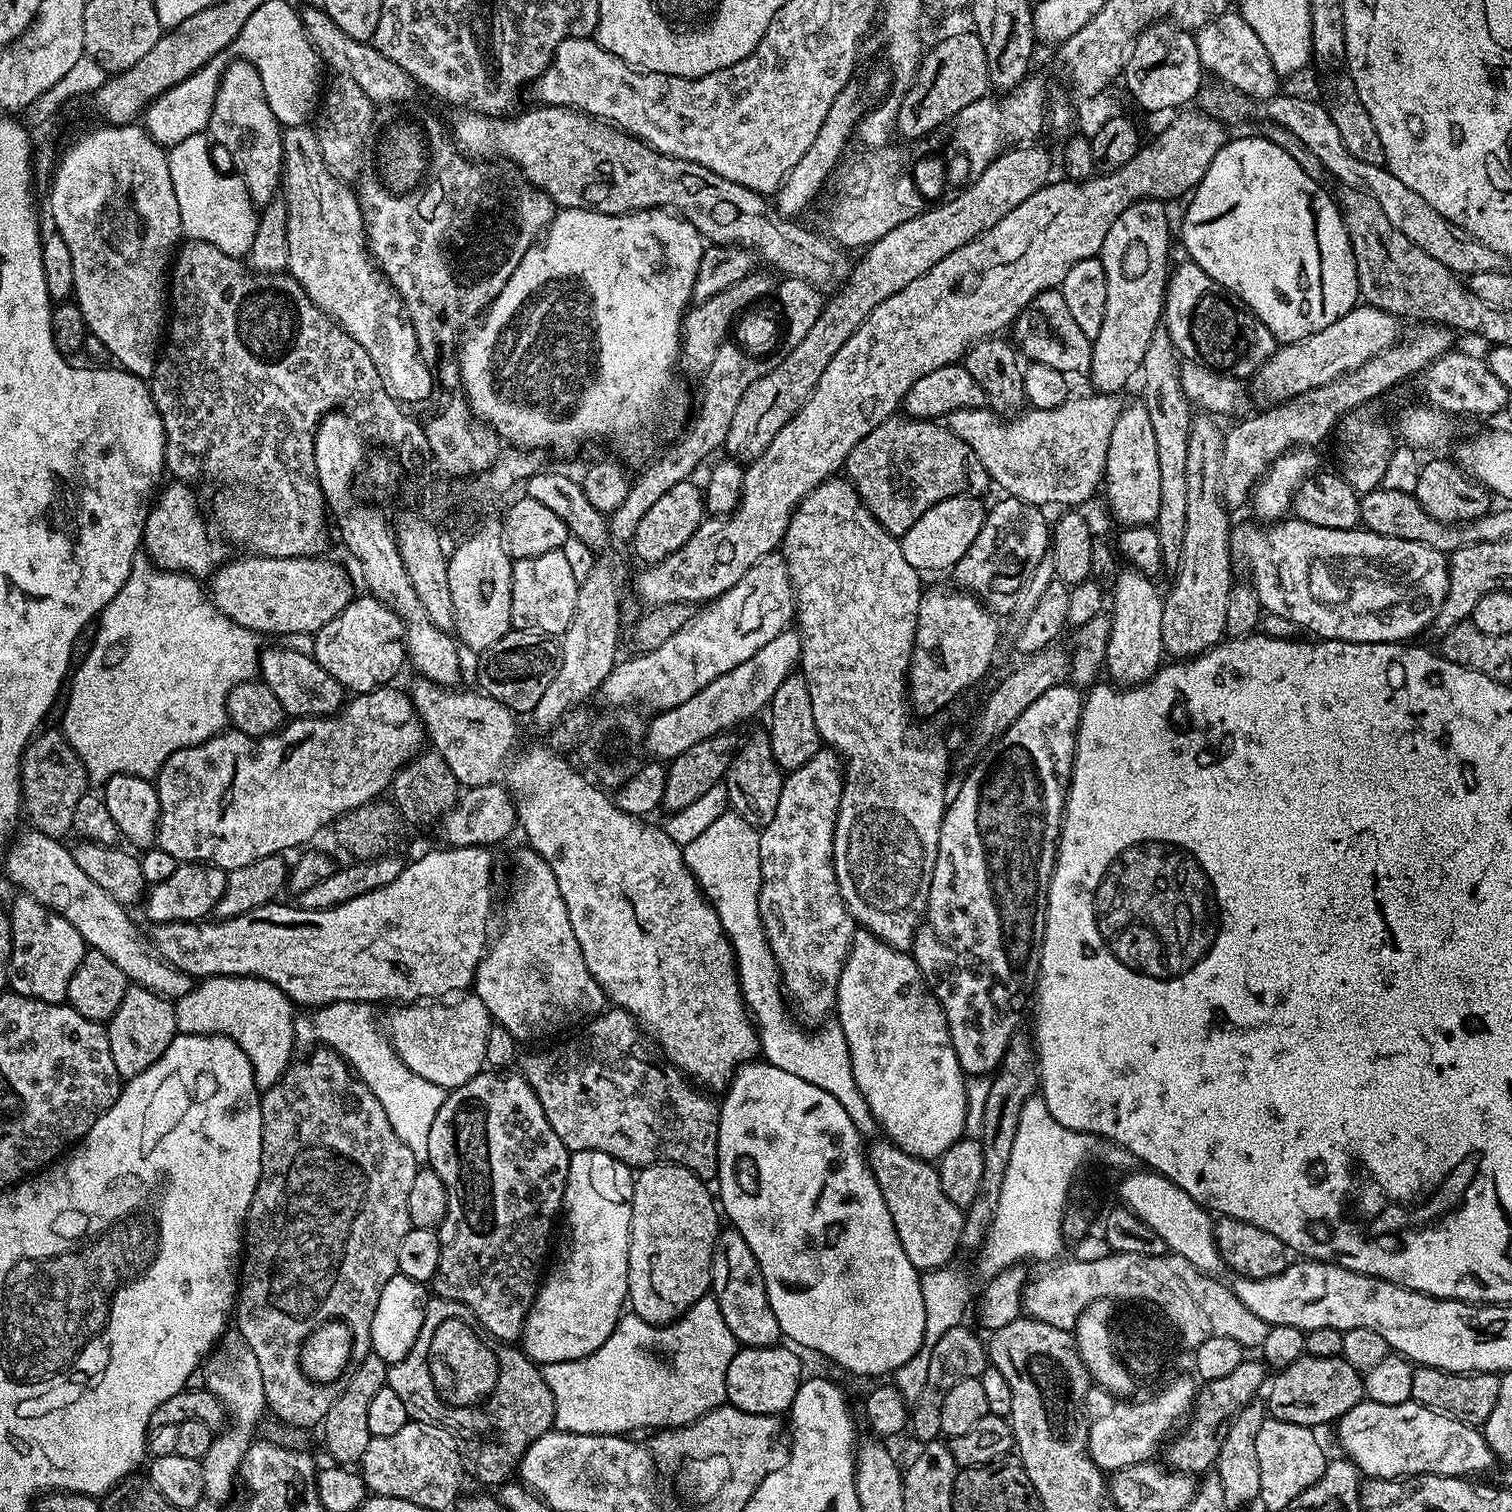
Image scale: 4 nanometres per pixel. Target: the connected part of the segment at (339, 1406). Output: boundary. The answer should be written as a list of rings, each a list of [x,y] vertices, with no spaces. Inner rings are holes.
[[[374,1354],[368,1356],[360,1365],[353,1367],[347,1373],[346,1390],[338,1394],[334,1406],[322,1421],[324,1428],[324,1448],[333,1456],[335,1463],[340,1466],[356,1466],[364,1459],[366,1446],[370,1446],[372,1435],[369,1425],[370,1401],[378,1390],[385,1388],[388,1382],[390,1365]]]

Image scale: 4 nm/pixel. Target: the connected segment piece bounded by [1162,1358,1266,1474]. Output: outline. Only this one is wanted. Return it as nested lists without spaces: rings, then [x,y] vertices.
[[[1245,1358],[1238,1366],[1238,1370],[1234,1370],[1234,1374],[1201,1383],[1196,1394],[1195,1405],[1186,1423],[1179,1429],[1178,1434],[1167,1441],[1163,1449],[1163,1463],[1173,1472],[1207,1473],[1215,1465],[1218,1450],[1222,1450],[1228,1423],[1236,1417],[1240,1409],[1257,1399],[1256,1391],[1259,1390],[1260,1383],[1262,1383],[1261,1388],[1265,1383],[1264,1372],[1266,1373],[1265,1365],[1259,1359]]]

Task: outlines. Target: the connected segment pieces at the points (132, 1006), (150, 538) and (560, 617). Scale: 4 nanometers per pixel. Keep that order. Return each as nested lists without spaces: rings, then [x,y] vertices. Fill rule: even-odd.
[[[129,986],[126,998],[122,998],[122,1006],[107,1021],[110,1038],[110,1054],[114,1058],[114,1066],[125,1081],[133,1080],[142,1070],[154,1066],[158,1058],[170,1046],[170,1042],[178,1035],[176,1031],[176,1006],[171,999],[160,996],[146,988]]]
[[[172,482],[168,489],[159,493],[158,499],[151,505],[148,517],[144,523],[142,537],[143,551],[151,558],[157,568],[165,572],[186,572],[197,578],[211,577],[217,567],[225,563],[224,548],[216,540],[208,537],[208,528],[200,517],[200,508],[196,505],[196,496],[191,492],[189,485],[184,482]]]
[[[563,550],[538,554],[538,558],[522,558],[512,565],[512,627],[517,632],[543,632],[559,637],[570,626],[574,608],[578,606],[580,581],[574,578]]]

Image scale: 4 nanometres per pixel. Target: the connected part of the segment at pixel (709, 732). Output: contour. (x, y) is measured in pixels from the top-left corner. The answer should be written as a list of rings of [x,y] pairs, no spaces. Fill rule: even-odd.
[[[785,630],[779,632],[758,654],[746,658],[734,670],[714,678],[710,686],[698,690],[694,698],[682,702],[673,708],[665,708],[660,716],[649,728],[646,728],[646,740],[648,736],[648,748],[653,752],[655,759],[660,762],[670,762],[678,754],[690,750],[698,742],[702,742],[711,736],[717,736],[719,732],[735,729],[735,724],[756,716],[760,711],[767,709],[774,698],[774,690],[786,682],[789,674],[797,671],[802,651],[802,637],[799,631]]]

